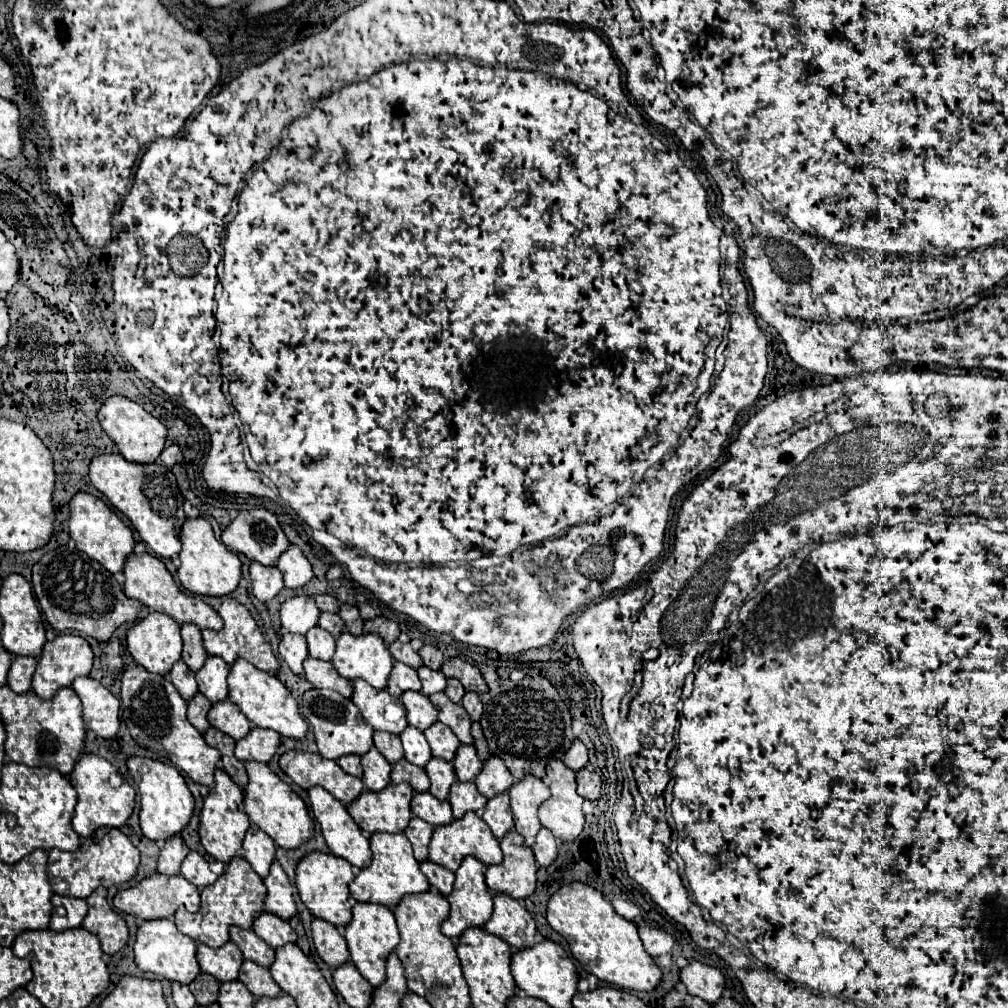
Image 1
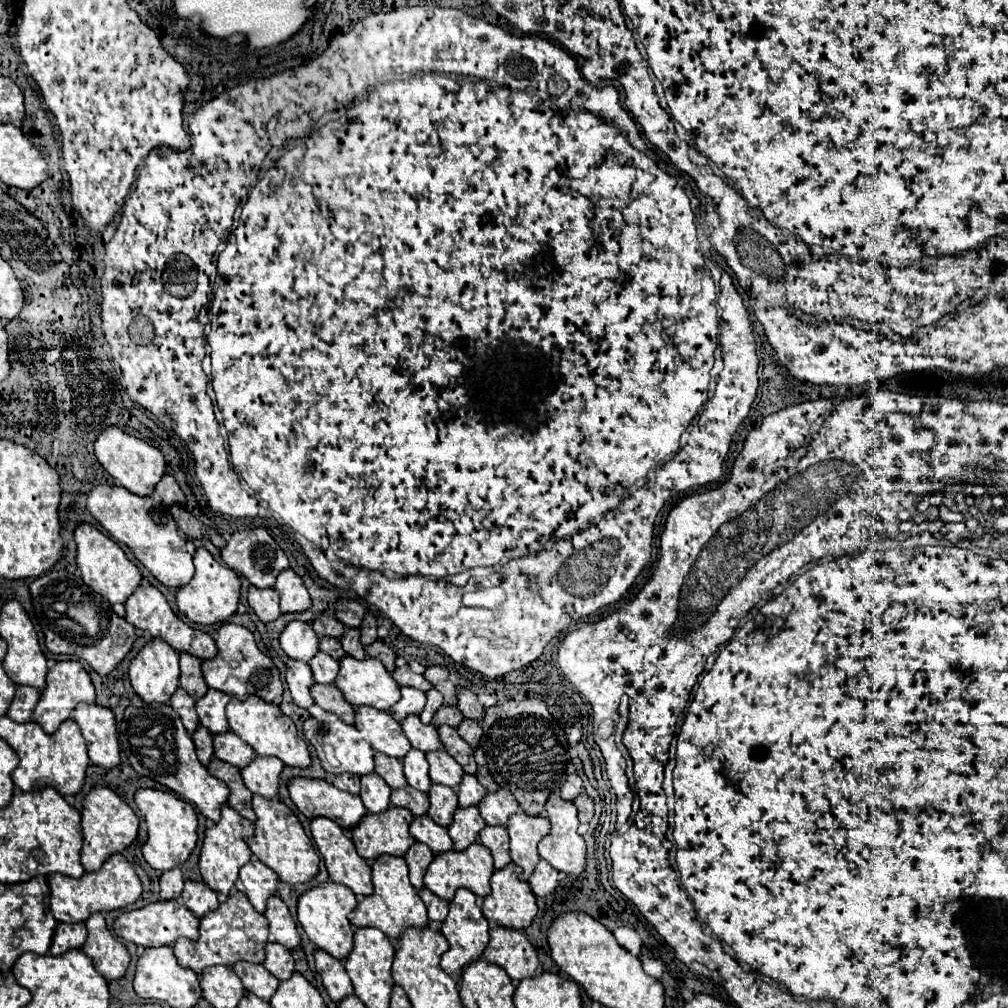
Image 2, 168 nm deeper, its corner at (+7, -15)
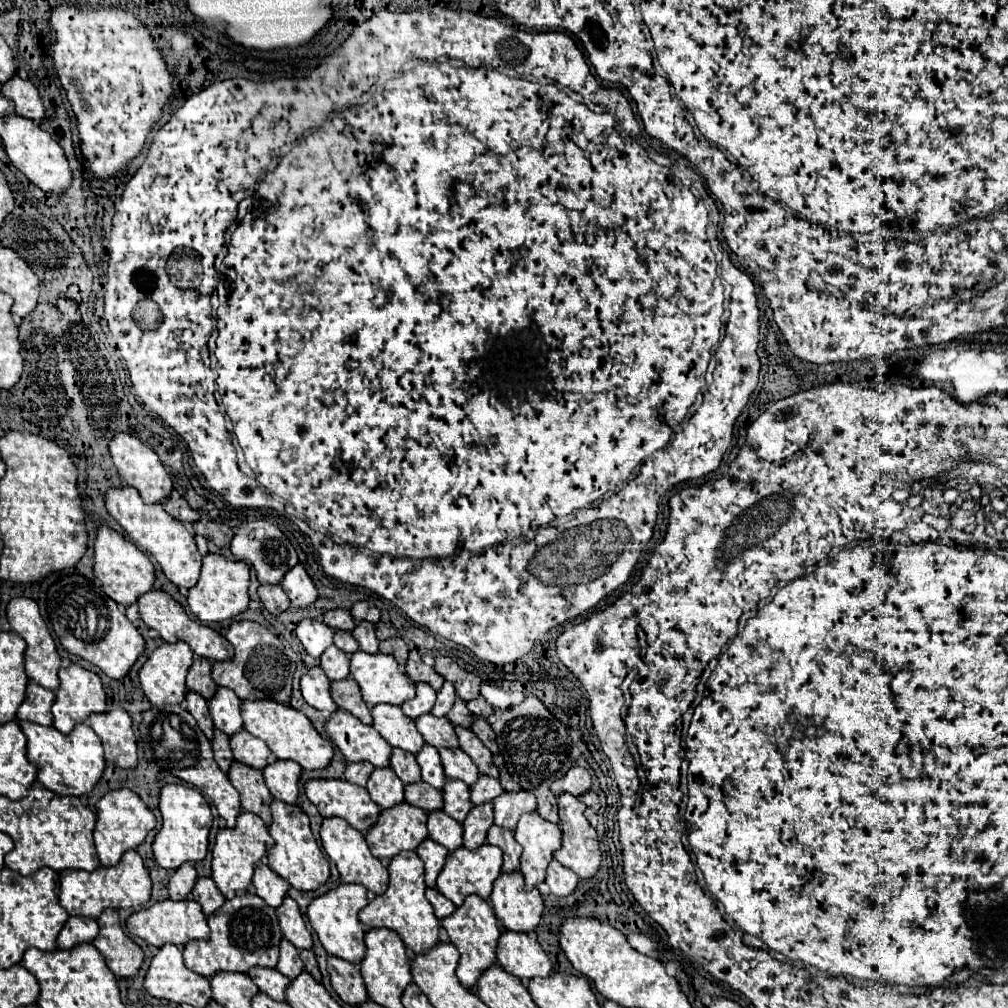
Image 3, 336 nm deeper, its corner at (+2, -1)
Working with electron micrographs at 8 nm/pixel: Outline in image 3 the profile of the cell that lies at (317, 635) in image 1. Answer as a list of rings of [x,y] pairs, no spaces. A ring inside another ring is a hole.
[[[331,645],[321,657],[321,667],[325,671],[325,675],[331,679],[331,681],[339,681],[339,679],[345,679],[349,677],[349,657],[337,649],[335,645]]]

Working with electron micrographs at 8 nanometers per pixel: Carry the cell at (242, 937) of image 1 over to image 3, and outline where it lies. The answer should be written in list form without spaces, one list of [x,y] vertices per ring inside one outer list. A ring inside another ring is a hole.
[[[261,967],[249,969],[247,975],[269,997],[273,997],[275,1001],[285,1001],[285,987],[289,985],[289,977],[285,977],[277,969],[261,969]]]

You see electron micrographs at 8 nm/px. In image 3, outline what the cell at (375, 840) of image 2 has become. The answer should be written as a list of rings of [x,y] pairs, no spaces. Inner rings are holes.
[[[401,803],[379,813],[377,825],[369,829],[365,841],[377,859],[391,859],[399,851],[413,851],[427,837],[427,813],[415,805]]]

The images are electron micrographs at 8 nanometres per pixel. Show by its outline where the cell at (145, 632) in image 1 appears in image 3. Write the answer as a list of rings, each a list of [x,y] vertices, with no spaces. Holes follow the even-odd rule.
[[[163,641],[159,647],[151,651],[143,667],[139,669],[139,681],[143,693],[155,707],[163,707],[165,703],[175,705],[185,699],[187,687],[185,677],[193,663],[193,651],[187,643],[167,643]]]

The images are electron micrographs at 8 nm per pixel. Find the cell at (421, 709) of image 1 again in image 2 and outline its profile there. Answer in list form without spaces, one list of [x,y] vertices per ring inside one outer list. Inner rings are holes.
[[[410,715],[410,717],[402,723],[402,731],[404,731],[404,735],[408,737],[408,741],[412,743],[414,749],[420,749],[420,751],[424,751],[424,753],[442,749],[442,741],[440,741],[440,737],[438,737],[436,727],[420,723],[420,719],[418,719],[416,715]]]

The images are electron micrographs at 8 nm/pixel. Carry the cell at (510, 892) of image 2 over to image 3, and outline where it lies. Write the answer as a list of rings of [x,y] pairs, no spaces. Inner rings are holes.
[[[501,873],[493,883],[491,905],[505,929],[511,931],[533,931],[543,913],[543,899],[537,889],[527,889],[523,875]]]

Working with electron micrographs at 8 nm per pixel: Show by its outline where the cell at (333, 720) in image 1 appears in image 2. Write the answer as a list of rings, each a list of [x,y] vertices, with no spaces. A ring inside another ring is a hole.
[[[324,713],[320,717],[310,717],[304,723],[304,737],[314,745],[318,759],[322,761],[324,771],[328,773],[328,781],[332,781],[340,773],[354,773],[354,775],[368,775],[374,771],[374,751],[362,739],[356,727],[346,725],[338,715]]]

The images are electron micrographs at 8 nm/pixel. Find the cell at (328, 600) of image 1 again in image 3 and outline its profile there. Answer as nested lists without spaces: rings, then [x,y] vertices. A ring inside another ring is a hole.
[[[329,609],[329,611],[325,611],[323,623],[329,625],[331,629],[343,629],[343,631],[351,631],[355,627],[355,619],[351,617],[351,613],[347,609]]]

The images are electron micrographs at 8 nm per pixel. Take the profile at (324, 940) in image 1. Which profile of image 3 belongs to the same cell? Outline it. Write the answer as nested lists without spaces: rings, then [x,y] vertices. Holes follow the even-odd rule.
[[[329,955],[327,969],[329,969],[329,977],[331,977],[331,987],[337,991],[337,995],[345,1003],[359,1005],[367,999],[367,989],[363,985],[357,963]]]

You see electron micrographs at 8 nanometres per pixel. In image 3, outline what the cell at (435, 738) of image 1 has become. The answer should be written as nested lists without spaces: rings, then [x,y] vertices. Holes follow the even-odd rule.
[[[439,749],[439,755],[447,777],[459,779],[467,785],[473,785],[477,781],[479,771],[467,753],[463,753],[461,749]]]

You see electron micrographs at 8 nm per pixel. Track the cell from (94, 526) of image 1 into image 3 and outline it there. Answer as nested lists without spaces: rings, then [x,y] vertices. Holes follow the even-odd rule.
[[[101,525],[97,529],[97,537],[95,537],[93,549],[95,549],[93,573],[99,579],[99,583],[105,589],[105,593],[113,601],[117,601],[119,605],[135,603],[141,593],[145,593],[145,591],[149,591],[153,587],[155,571],[153,571],[153,563],[149,561],[149,557],[143,551],[139,551],[131,541],[127,541],[121,533],[111,529],[109,525]]]

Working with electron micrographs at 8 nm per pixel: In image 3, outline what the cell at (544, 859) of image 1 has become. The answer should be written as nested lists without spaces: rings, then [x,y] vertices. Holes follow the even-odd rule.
[[[553,859],[549,863],[545,883],[549,885],[549,889],[551,889],[553,895],[565,897],[565,895],[573,893],[573,889],[577,887],[577,881],[579,881],[579,877],[571,869],[565,869],[557,859]]]

